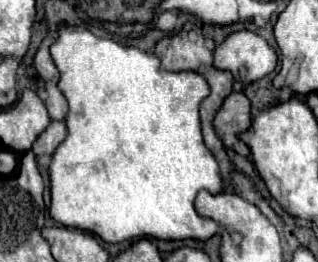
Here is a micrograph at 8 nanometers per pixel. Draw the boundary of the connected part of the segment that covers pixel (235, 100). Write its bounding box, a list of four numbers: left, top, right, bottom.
[214,94,250,156]

